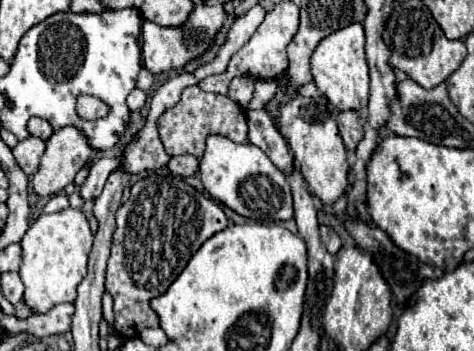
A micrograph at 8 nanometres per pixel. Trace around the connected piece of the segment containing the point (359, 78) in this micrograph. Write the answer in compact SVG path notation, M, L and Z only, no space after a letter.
M361 23L347 25L327 35L311 55L311 73L317 89L339 109L365 109L369 99L369 67L365 59L365 31Z

